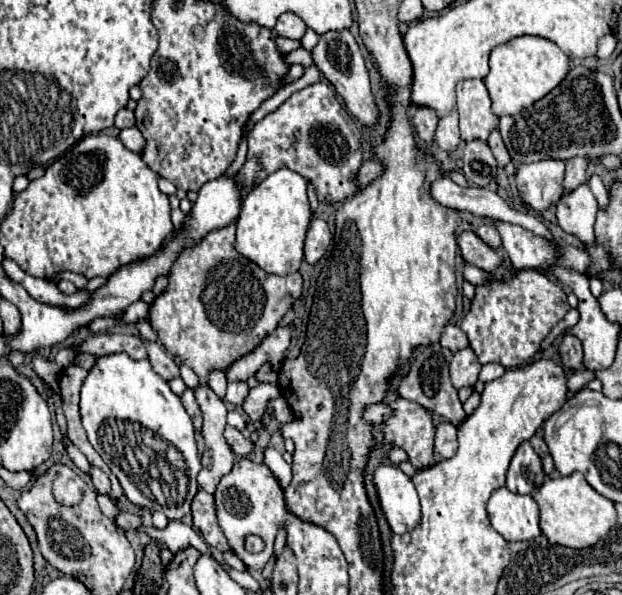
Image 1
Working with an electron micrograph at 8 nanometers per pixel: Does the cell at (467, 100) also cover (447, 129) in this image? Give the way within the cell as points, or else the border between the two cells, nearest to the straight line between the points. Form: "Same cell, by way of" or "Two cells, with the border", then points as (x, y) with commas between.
Two cells, with the border (457, 109), (457, 113), (459, 114), (459, 129), (461, 132), (461, 141), (463, 143)

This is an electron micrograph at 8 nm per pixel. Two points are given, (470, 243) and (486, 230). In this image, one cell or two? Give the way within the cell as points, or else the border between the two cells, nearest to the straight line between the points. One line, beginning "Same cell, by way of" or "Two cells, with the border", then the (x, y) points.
Two cells, with the border (475, 231), (476, 236), (480, 240), (485, 241), (486, 244), (489, 244), (490, 248), (502, 252)

